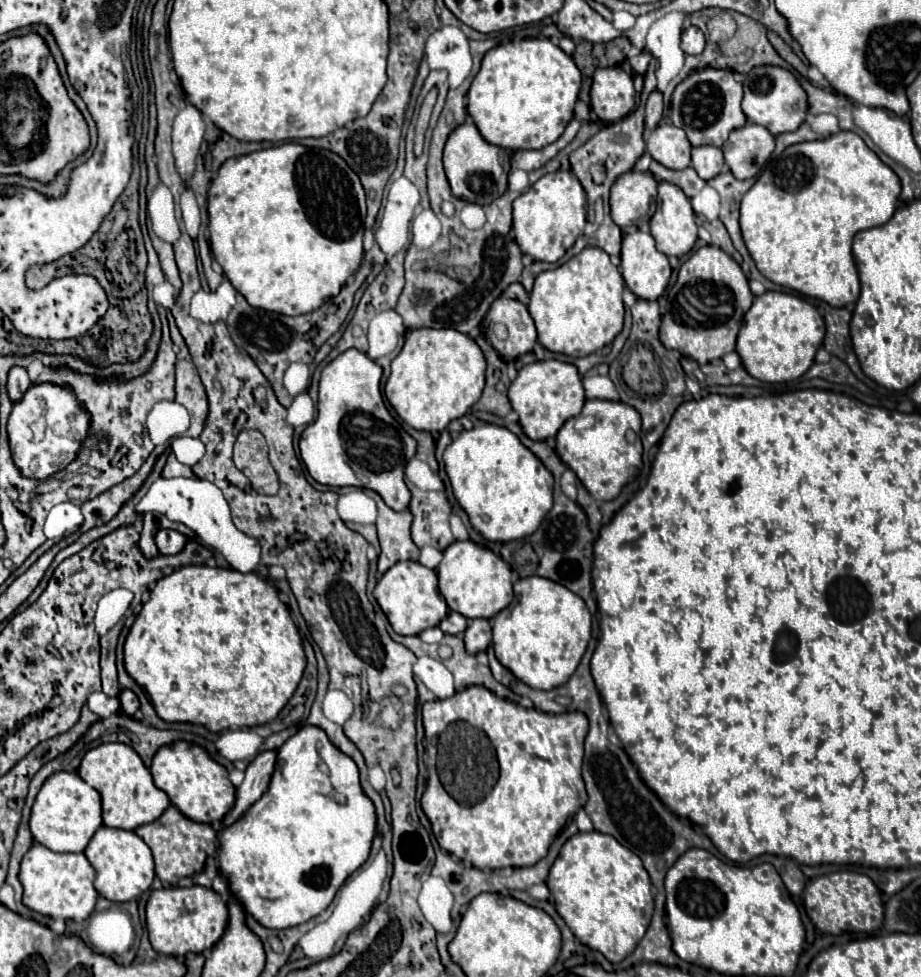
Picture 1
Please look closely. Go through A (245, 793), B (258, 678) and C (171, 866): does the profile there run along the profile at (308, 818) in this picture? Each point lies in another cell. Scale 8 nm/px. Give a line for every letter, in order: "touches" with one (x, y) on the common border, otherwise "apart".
A: touches (260, 796)
B: apart
C: touches (216, 842)

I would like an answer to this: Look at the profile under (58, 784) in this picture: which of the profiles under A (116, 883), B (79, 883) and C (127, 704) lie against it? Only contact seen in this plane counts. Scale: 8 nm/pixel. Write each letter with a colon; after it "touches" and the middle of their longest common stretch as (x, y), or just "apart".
A: touches (91, 837)
B: touches (54, 850)
C: apart

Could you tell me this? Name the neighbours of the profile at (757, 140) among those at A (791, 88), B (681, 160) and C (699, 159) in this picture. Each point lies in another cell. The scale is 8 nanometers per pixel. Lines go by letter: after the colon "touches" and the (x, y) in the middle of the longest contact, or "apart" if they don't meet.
A: touches (762, 126)
B: apart
C: touches (723, 156)

